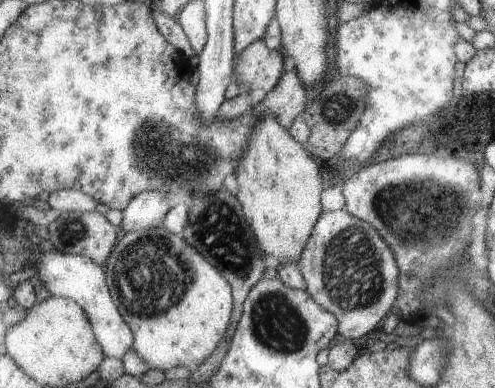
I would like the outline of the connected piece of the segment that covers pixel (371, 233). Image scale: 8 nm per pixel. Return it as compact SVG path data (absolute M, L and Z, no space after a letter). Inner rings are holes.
M343 210L323 212L323 216L319 216L319 222L315 224L311 238L307 240L307 246L303 248L299 264L301 264L303 278L307 280L307 292L311 296L315 296L315 300L319 300L329 312L333 312L337 316L339 340L345 338L345 340L365 342L367 334L371 330L375 330L383 318L397 312L397 304L401 298L399 286L403 282L403 272L399 270L399 260L371 224L351 216L349 212L343 212Z

